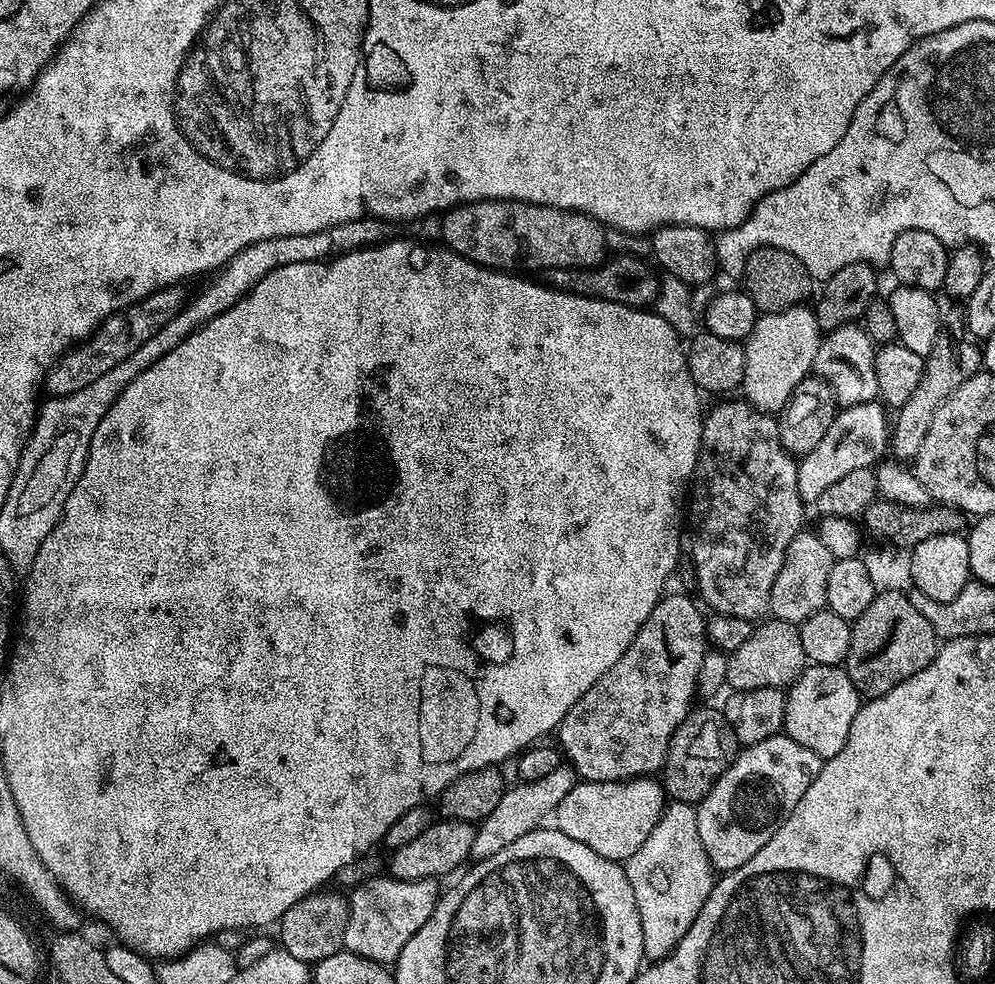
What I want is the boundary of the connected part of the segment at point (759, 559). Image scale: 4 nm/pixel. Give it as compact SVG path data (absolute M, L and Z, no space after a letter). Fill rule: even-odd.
M724 398L721 404L716 404L713 408L707 409L704 417L704 429L700 439L700 457L696 463L694 479L690 484L690 499L686 504L686 520L692 523L692 568L696 571L696 584L700 587L699 599L705 605L709 604L713 613L726 616L741 616L753 622L759 621L761 617L769 611L771 587L774 584L775 576L782 568L783 558L787 552L790 542L793 542L805 527L804 508L806 502L798 494L798 468L797 457L784 449L784 443L780 441L780 422L771 412L763 412L761 408L756 408L743 398Z

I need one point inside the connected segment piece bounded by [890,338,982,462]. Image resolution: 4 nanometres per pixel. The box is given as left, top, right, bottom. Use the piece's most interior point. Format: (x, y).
(949, 364)

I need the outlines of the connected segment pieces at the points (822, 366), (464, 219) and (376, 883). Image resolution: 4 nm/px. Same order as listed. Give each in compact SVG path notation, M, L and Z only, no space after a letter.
M856 322L831 329L821 339L812 366L815 375L832 387L837 405L871 404L879 397L878 374L874 374L876 349L877 345L870 339L865 329Z
M475 200L449 208L442 216L442 241L460 256L497 270L528 270L524 268L592 268L606 259L604 252L605 225L581 212L554 206L531 204L521 200Z
M381 874L351 889L344 948L362 958L391 965L400 957L402 946L406 946L406 942L426 926L430 914L434 914L442 895L438 885L436 880L396 880L390 874Z

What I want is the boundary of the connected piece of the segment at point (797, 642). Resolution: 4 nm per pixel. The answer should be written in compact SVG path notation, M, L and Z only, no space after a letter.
M768 618L757 623L750 638L747 638L746 642L734 649L733 652L727 653L727 657L728 678L726 684L729 689L738 692L758 690L759 688L787 689L804 673L804 669L809 663L802 650L799 627L791 624L790 621L775 618Z

